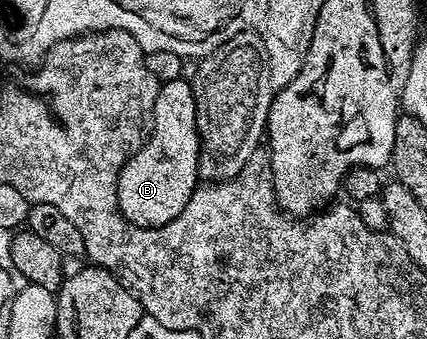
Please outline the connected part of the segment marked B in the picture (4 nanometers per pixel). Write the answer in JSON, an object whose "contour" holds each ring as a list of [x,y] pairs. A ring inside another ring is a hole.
{"contour":[[[189,78],[173,79],[161,84],[156,93],[154,112],[150,114],[148,138],[142,148],[122,166],[118,174],[118,208],[124,218],[137,227],[168,225],[188,205],[200,186],[198,177],[198,126],[196,125],[196,97]]]}

